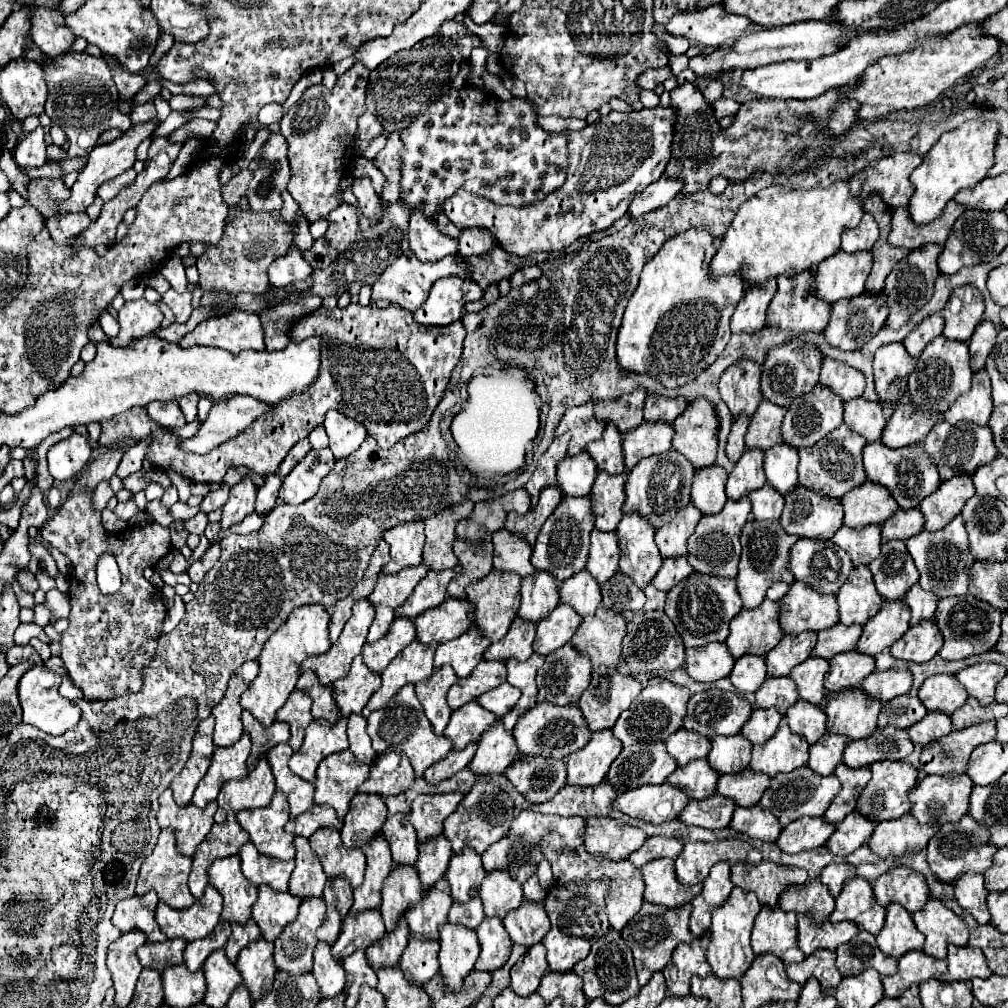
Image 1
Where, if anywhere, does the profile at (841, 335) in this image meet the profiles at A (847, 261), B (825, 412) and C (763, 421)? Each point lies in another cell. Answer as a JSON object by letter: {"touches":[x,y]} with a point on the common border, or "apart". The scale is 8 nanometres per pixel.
{"A":{"touches":[847,298]},"B":"apart","C":"apart"}

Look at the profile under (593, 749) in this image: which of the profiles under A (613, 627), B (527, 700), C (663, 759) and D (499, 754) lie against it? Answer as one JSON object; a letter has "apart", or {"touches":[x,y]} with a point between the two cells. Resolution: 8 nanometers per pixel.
{"A":"apart","B":"apart","C":{"touches":[612,762]},"D":"apart"}

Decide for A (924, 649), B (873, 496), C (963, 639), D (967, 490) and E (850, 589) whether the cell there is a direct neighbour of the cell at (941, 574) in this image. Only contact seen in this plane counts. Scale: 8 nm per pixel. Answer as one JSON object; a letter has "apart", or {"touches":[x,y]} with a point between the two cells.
{"A":"apart","B":"apart","C":{"touches":[954,595]},"D":{"touches":[943,527]},"E":"apart"}

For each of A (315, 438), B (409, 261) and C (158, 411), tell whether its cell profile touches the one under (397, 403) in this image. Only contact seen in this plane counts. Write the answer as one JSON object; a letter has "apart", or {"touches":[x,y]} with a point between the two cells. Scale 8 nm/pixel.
{"A":{"touches":[313,428]},"B":{"touches":[402,307]},"C":{"touches":[156,422]}}

